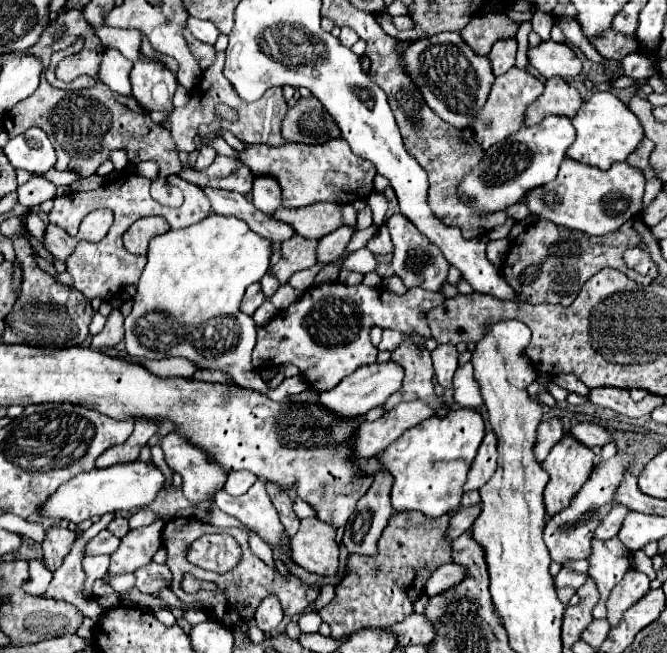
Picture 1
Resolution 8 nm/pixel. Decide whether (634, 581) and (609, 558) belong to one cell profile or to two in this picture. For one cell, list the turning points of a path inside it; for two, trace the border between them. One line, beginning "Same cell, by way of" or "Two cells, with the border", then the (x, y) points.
Two cells, with the border (607, 619), (607, 599), (610, 597), (614, 586), (617, 586), (622, 581), (626, 572), (631, 570), (631, 567)

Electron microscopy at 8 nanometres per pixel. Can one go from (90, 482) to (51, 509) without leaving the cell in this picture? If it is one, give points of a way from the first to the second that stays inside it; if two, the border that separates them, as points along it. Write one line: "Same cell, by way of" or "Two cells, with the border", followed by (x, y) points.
Same cell, by way of (71, 499)

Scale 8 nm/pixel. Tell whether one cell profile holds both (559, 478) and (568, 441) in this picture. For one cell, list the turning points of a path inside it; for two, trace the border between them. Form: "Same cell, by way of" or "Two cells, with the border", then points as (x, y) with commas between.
Same cell, by way of (560, 464)

